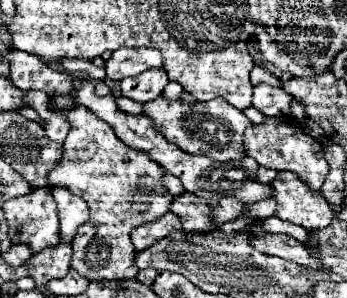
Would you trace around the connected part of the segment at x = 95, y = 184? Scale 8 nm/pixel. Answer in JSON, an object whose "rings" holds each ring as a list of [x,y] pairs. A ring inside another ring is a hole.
{"rings":[[[85,106],[65,110],[63,114],[69,118],[71,130],[63,142],[63,158],[51,168],[47,180],[49,186],[65,186],[69,192],[81,192],[91,212],[91,218],[79,226],[73,239],[71,268],[89,282],[135,278],[135,248],[129,244],[129,234],[135,226],[161,218],[173,200],[161,182],[161,166],[149,154],[129,148],[115,136],[107,122]]]}

